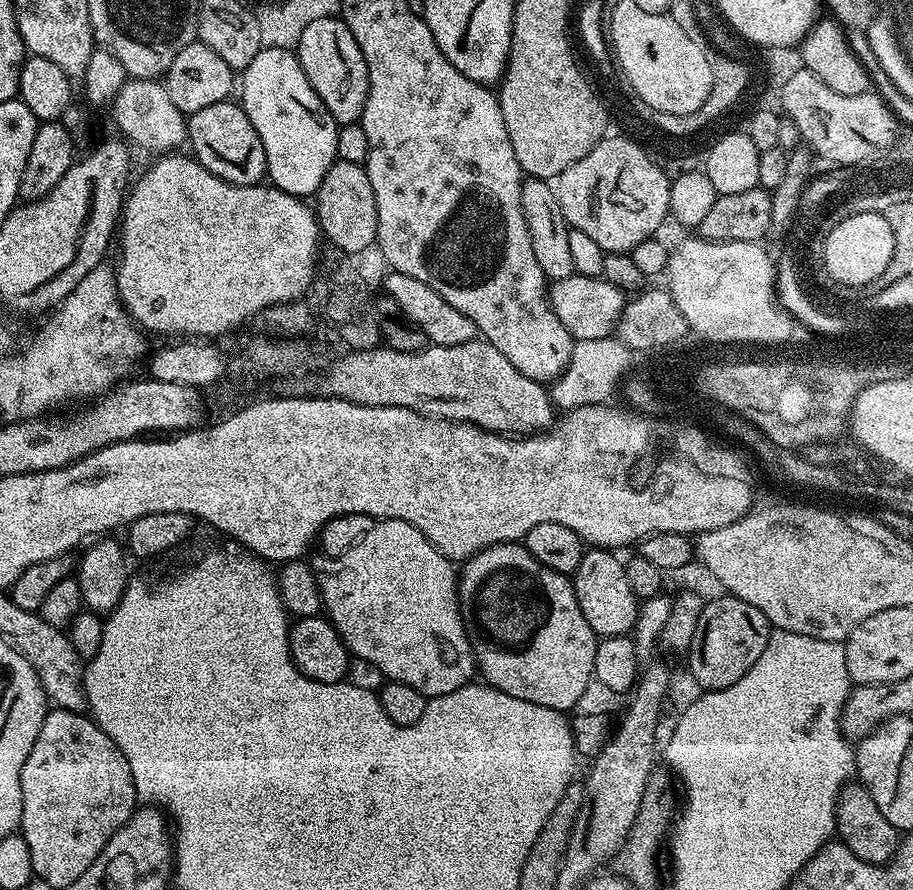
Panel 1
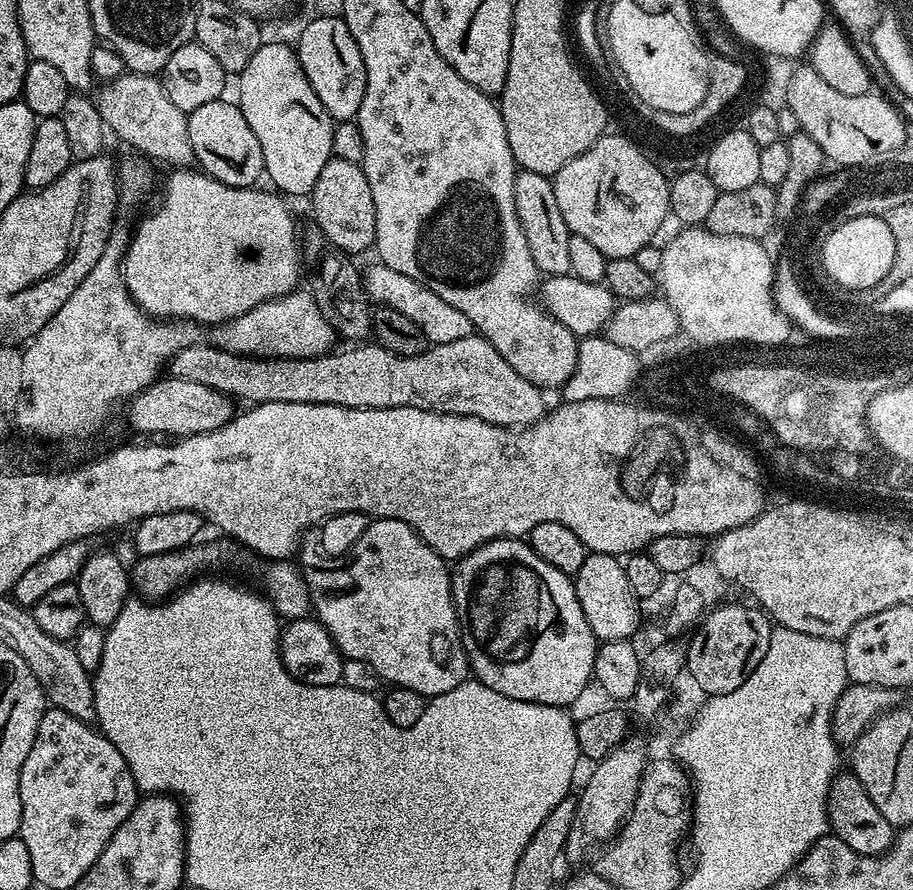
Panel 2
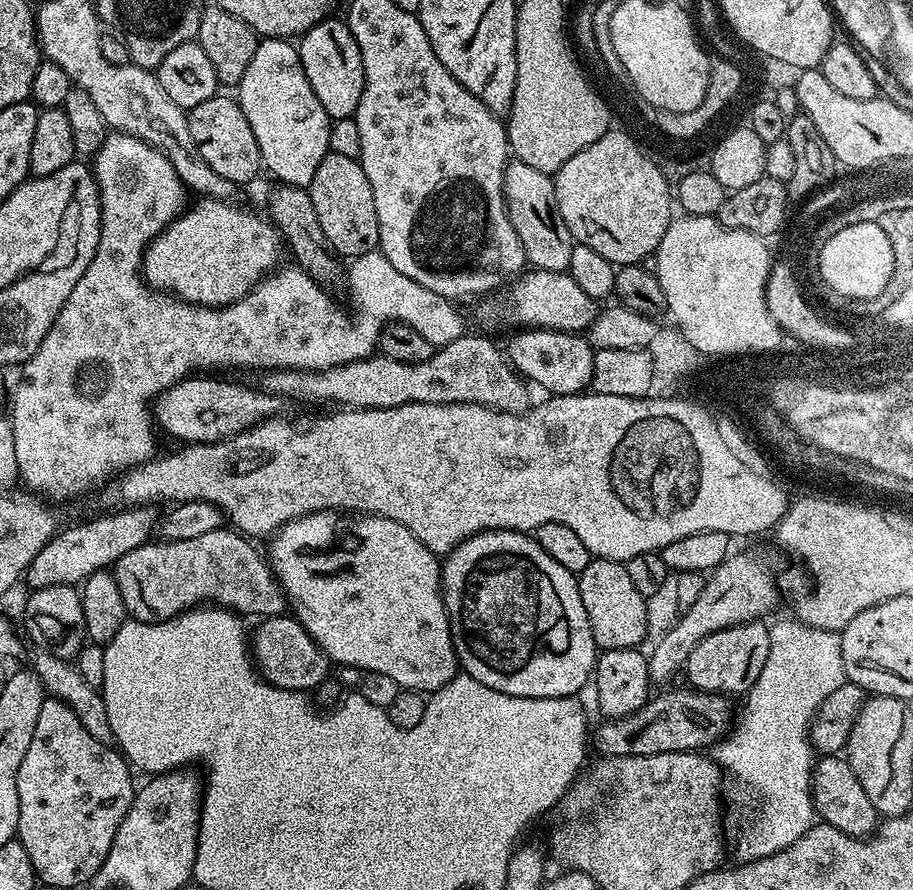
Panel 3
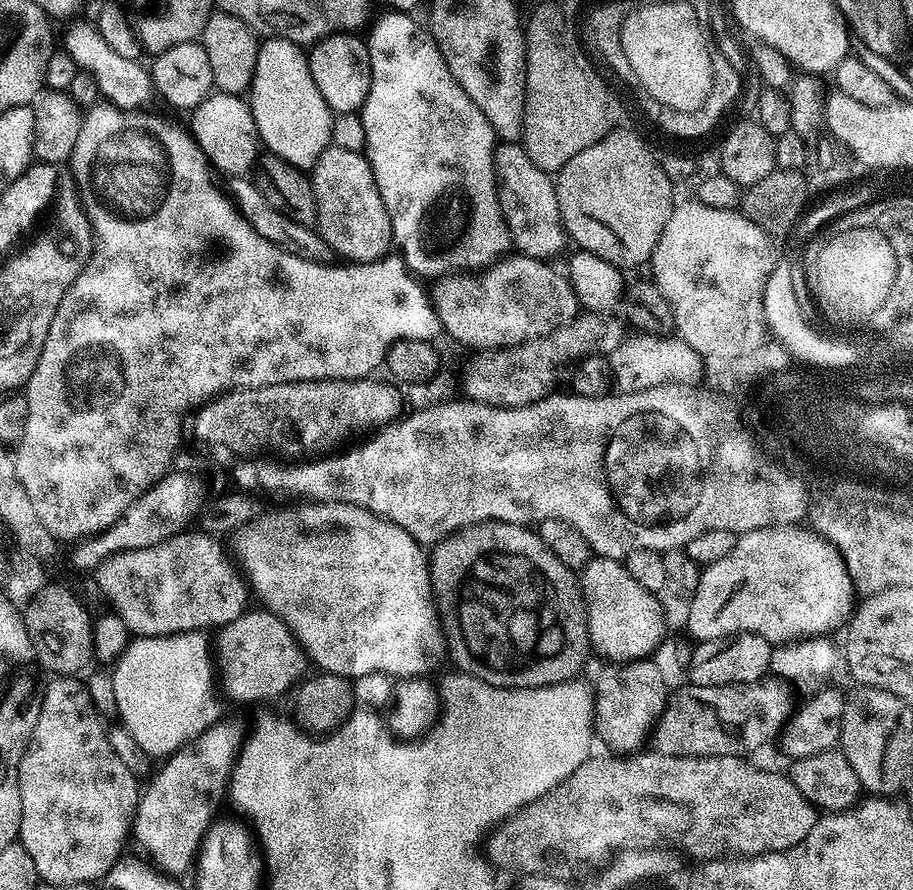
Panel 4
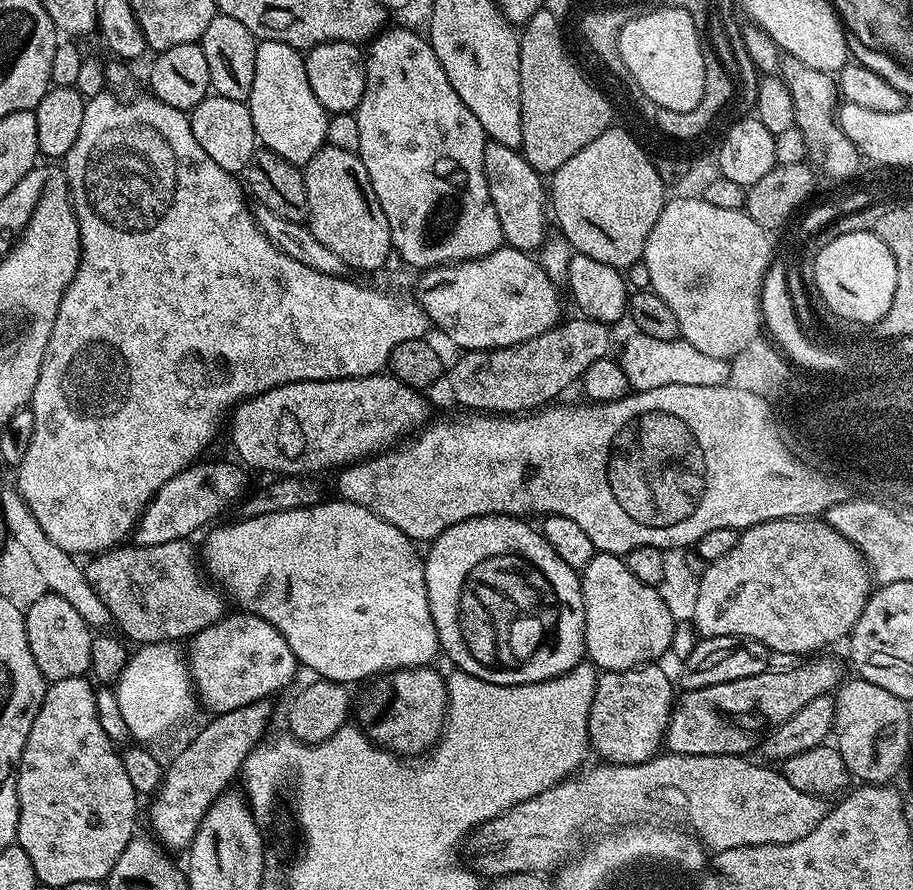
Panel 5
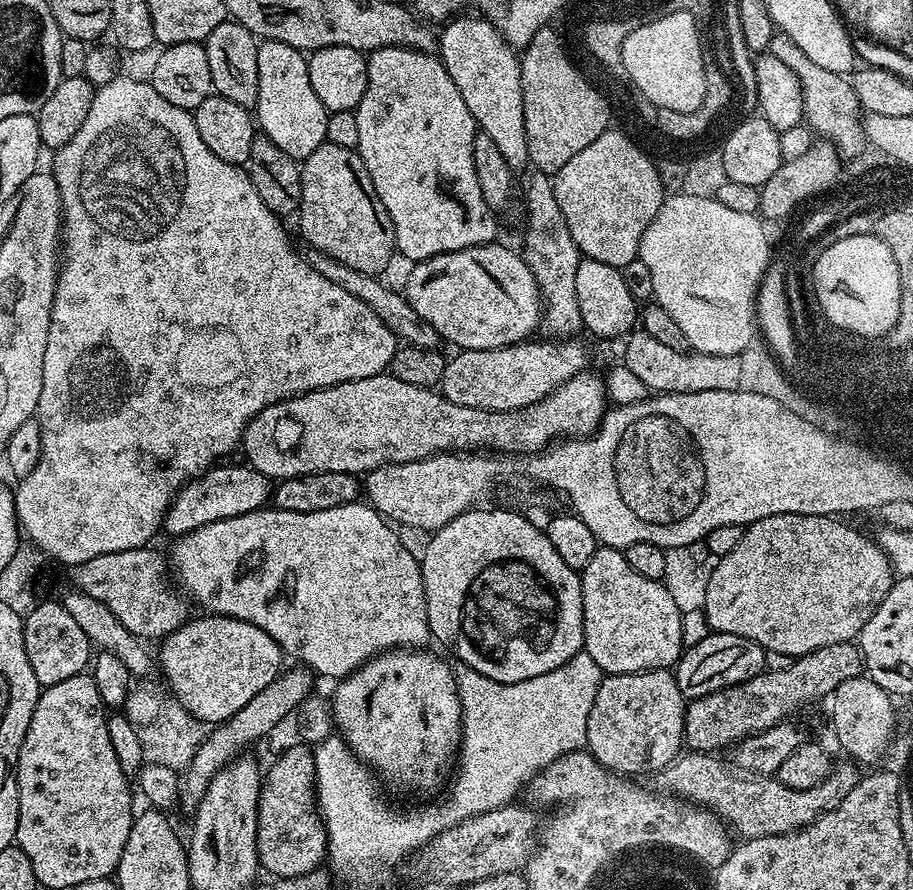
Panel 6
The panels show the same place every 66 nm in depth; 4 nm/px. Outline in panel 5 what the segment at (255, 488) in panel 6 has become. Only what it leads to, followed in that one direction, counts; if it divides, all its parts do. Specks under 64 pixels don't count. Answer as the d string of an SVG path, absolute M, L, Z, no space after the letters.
M224 460L217 464L204 463L196 462L182 469L157 490L137 519L134 529L135 543L142 546L162 546L162 542L189 539L193 535L191 532L198 531L203 524L211 525L211 520L223 508L230 507L232 503L235 505L245 495L245 469L239 463L227 464Z

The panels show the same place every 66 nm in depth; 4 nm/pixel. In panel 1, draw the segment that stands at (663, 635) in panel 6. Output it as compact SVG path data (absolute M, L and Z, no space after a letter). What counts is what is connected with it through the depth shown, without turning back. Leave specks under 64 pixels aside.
M593 547L585 551L582 562L578 562L578 570L571 577L572 588L576 591L578 606L582 610L582 618L590 622L590 630L596 632L597 637L605 636L626 636L635 629L638 601L634 590L630 590L630 582L626 579L625 561L619 560L617 553L612 550L605 550Z

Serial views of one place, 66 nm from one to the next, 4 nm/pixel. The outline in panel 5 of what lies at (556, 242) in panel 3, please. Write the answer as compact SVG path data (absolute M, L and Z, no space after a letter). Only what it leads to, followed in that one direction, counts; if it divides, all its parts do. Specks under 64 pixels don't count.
M488 140L484 146L484 169L490 198L502 226L504 244L519 252L535 253L550 232L550 196L546 191L545 177L526 162L520 148L511 148L493 140Z

